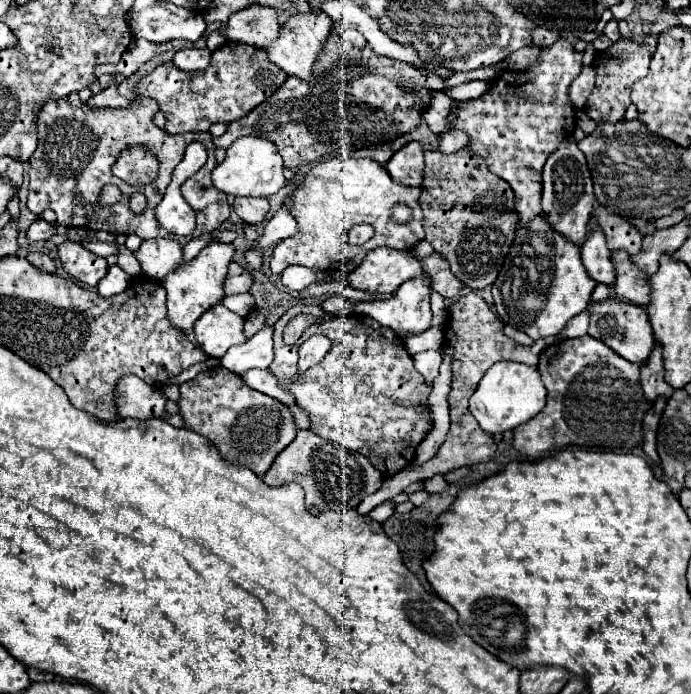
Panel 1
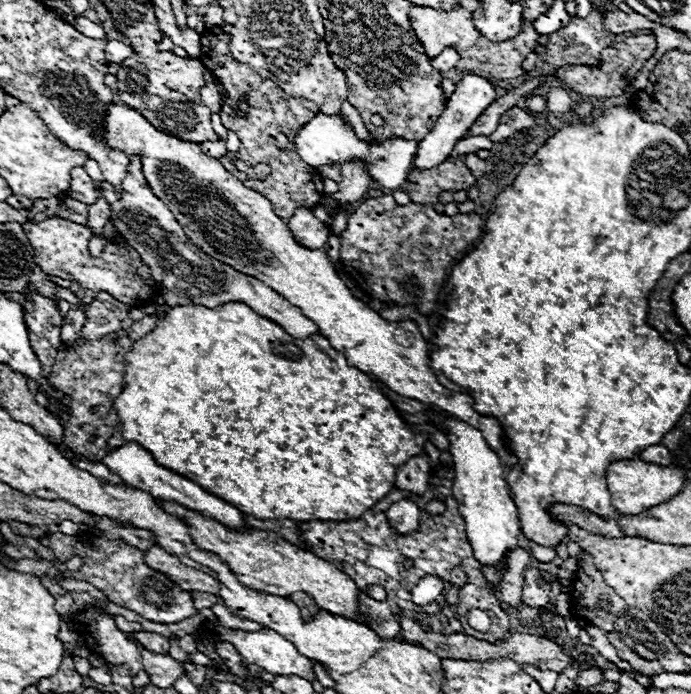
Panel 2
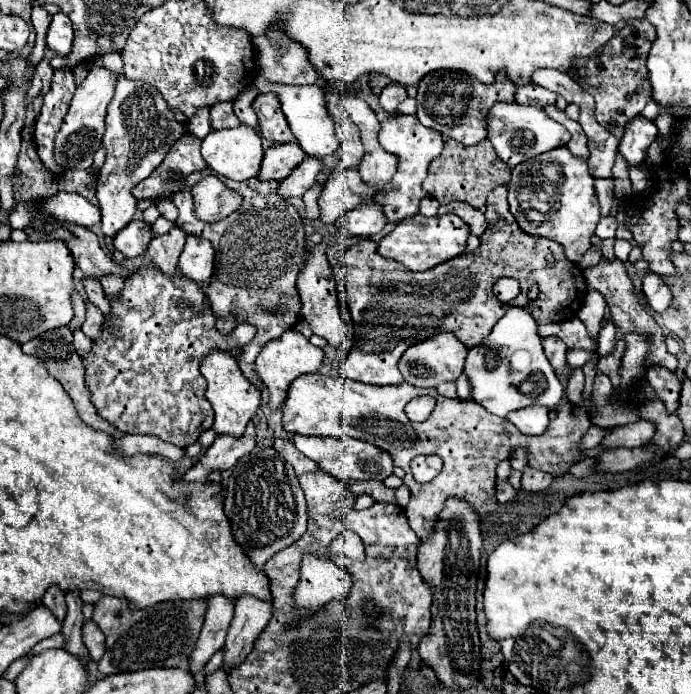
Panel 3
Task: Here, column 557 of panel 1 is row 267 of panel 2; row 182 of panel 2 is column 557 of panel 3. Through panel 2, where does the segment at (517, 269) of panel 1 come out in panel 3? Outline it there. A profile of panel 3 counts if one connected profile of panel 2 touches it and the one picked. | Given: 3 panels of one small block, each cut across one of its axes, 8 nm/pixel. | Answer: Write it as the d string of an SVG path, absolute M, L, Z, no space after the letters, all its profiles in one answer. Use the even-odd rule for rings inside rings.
M554 148L552 152L514 166L508 184L508 202L512 216L526 234L558 242L568 260L578 262L592 246L590 240L600 220L594 178L588 174L586 160L572 158L568 148Z

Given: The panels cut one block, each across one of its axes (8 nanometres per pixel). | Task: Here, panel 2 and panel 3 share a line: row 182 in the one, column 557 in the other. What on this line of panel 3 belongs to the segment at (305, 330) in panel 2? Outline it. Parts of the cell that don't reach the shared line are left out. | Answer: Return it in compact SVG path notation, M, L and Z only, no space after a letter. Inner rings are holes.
M496 104L488 114L488 140L496 148L500 160L508 166L516 166L528 158L540 156L542 152L566 146L570 134L554 122L542 108L536 106L522 106L522 104Z

